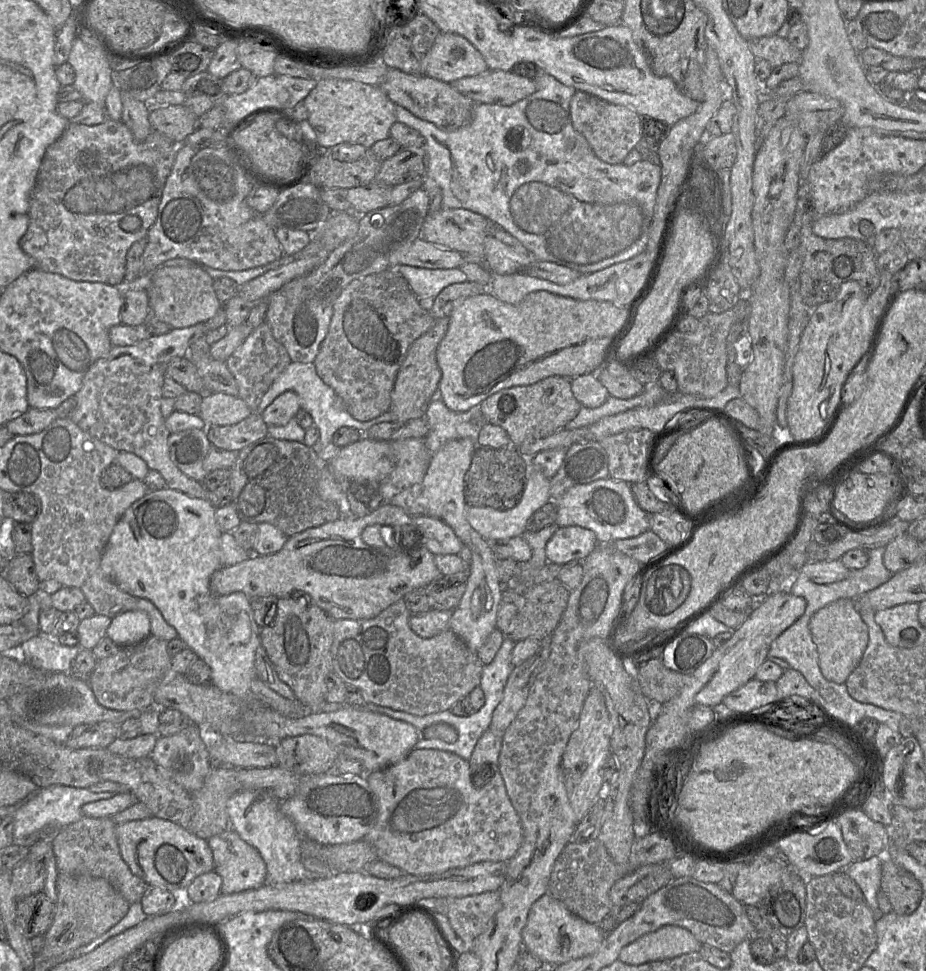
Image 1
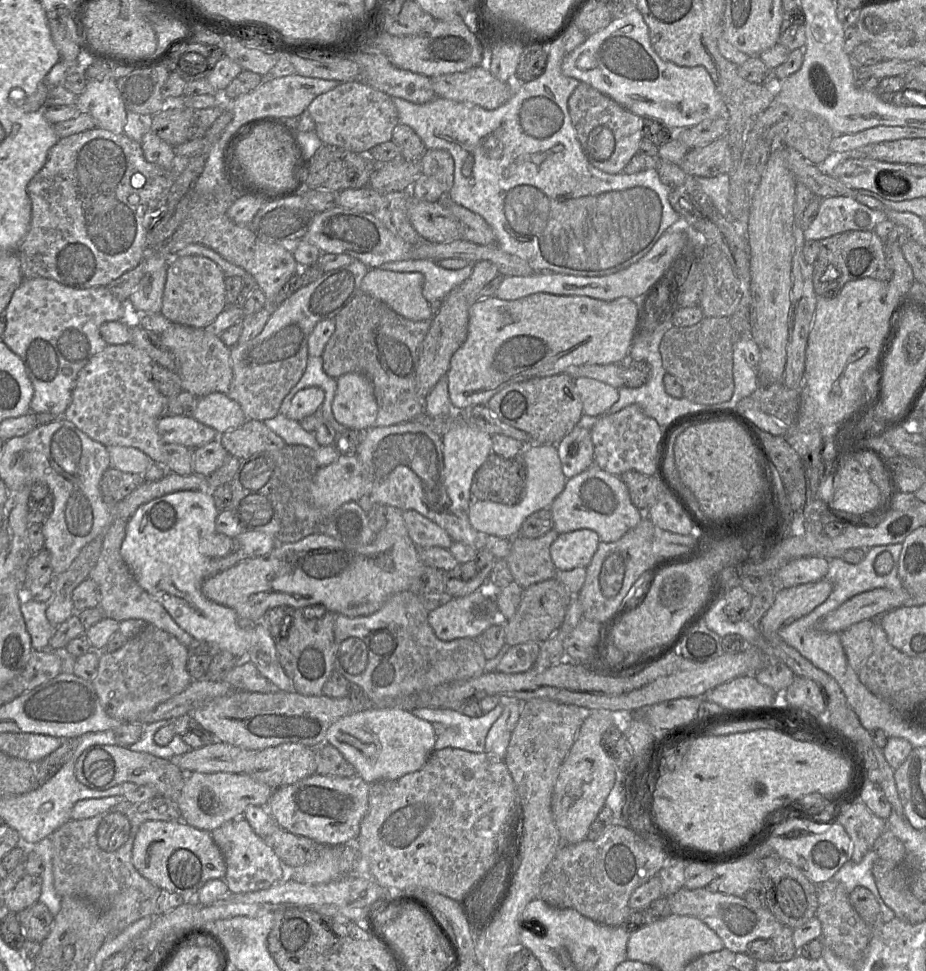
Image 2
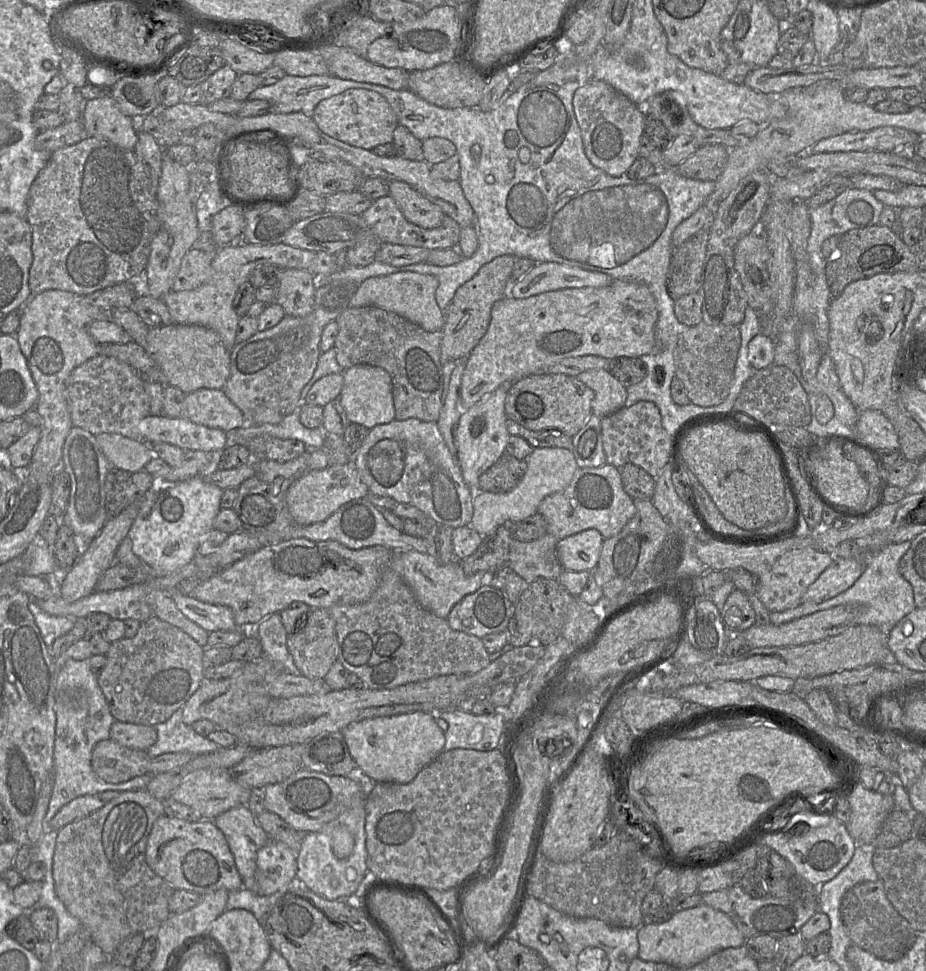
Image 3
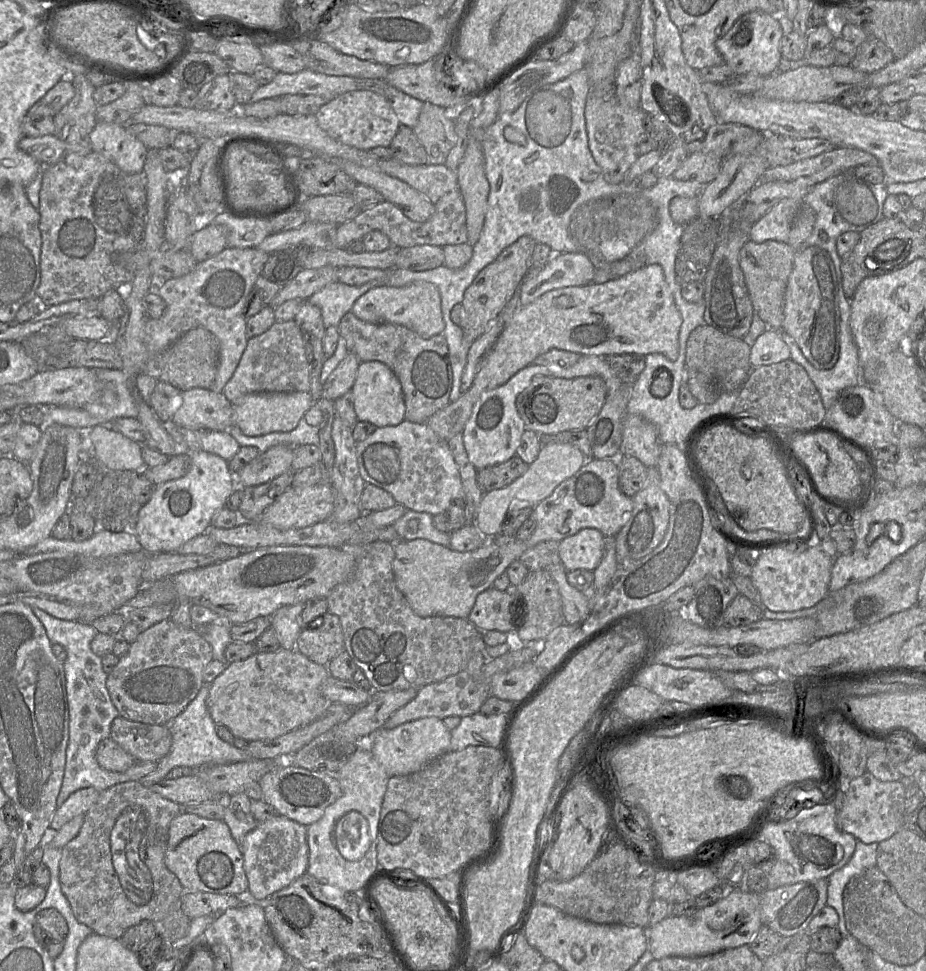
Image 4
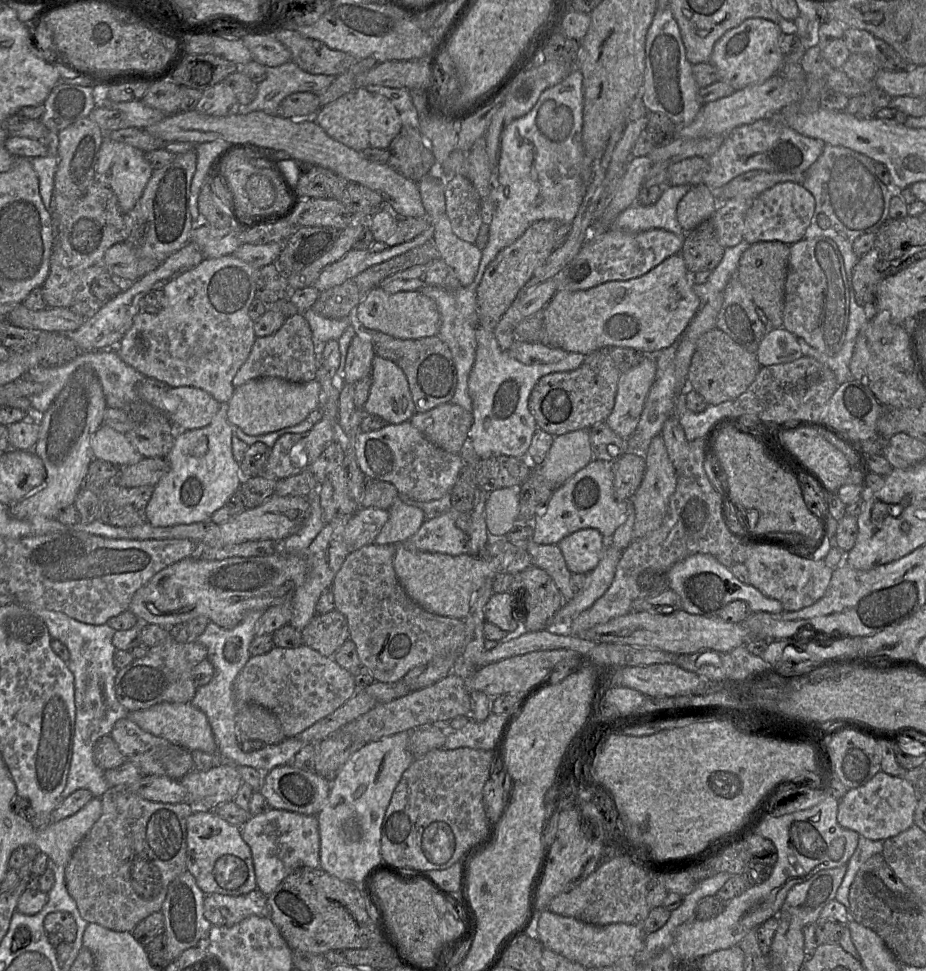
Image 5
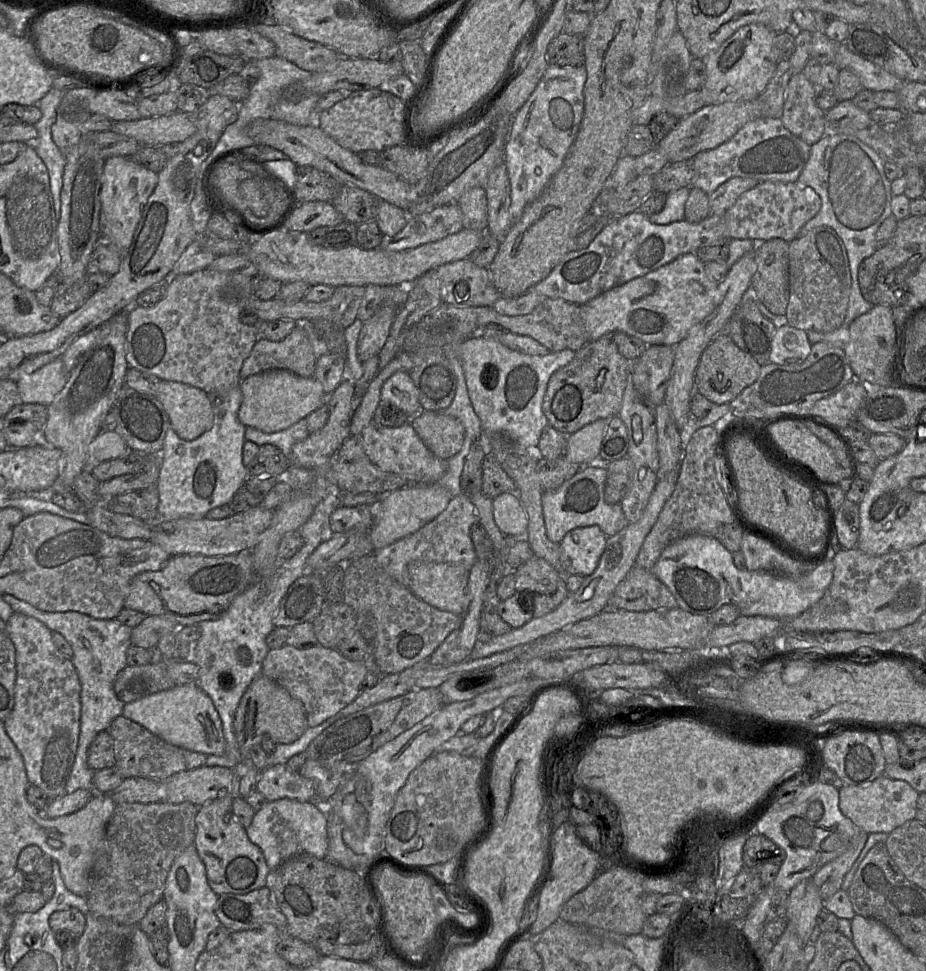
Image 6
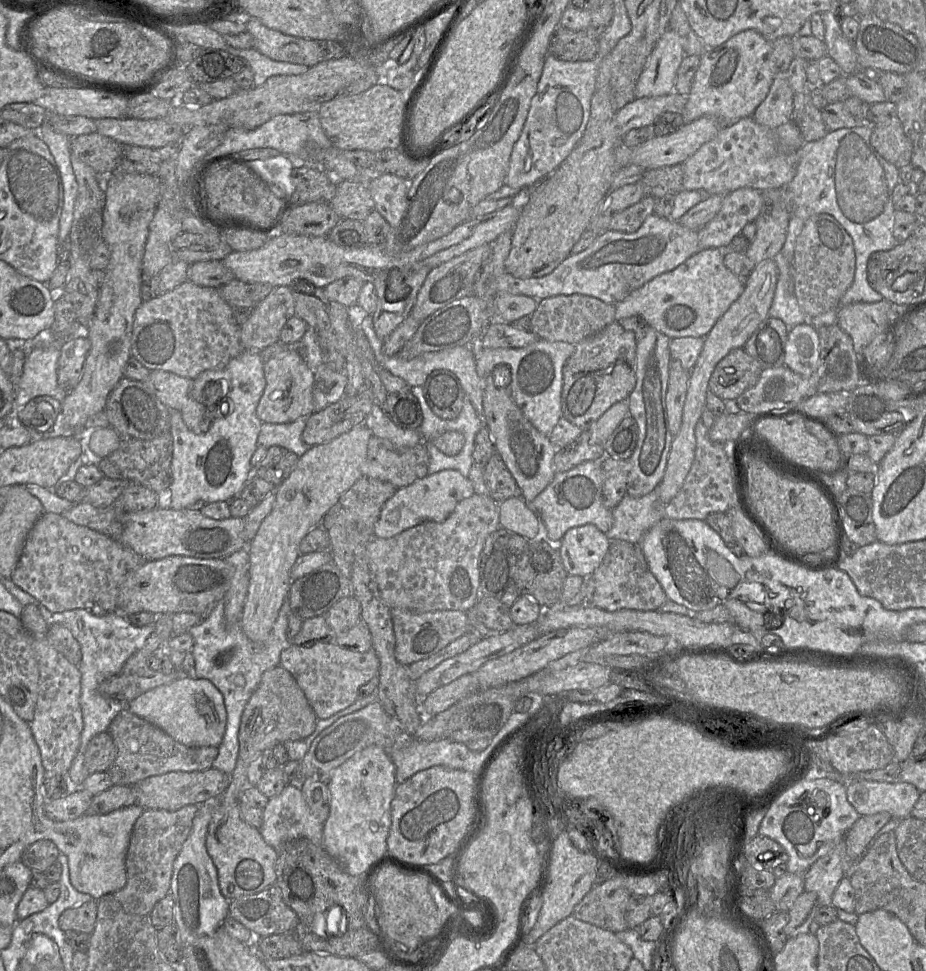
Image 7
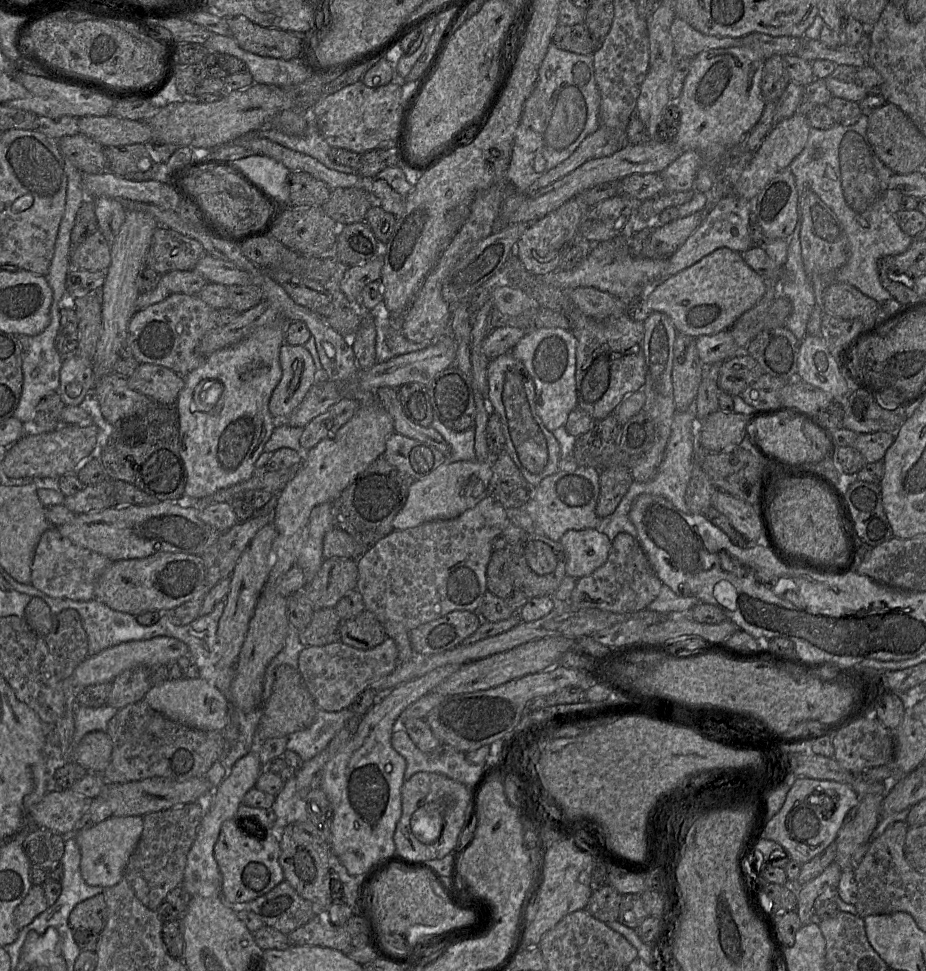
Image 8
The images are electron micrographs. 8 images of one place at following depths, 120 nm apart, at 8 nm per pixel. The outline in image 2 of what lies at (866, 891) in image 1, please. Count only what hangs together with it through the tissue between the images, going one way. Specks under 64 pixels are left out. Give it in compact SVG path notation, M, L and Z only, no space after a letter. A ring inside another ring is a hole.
M870 850L859 863L854 863L850 860L845 862L831 879L841 882L849 894L854 888L858 886L863 886L870 890L881 907L883 920L886 923L893 919L895 914L883 902L877 889L873 875L873 865L877 859L878 854L874 850Z

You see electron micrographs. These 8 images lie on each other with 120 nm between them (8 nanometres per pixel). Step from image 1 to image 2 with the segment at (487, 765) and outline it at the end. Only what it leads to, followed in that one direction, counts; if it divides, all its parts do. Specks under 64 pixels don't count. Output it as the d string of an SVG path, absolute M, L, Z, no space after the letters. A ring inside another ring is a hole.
M518 699L505 700L502 714L489 729L484 752L492 762L504 761L512 732L519 720L521 706L522 702Z

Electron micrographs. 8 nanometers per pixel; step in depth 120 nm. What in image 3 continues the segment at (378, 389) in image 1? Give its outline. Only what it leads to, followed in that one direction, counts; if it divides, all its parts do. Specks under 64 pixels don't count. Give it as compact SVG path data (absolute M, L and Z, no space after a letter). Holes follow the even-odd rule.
M377 306L348 307L337 317L336 323L338 334L333 348L338 364L344 370L366 364L387 371L393 385L395 420L415 418L424 422L437 422L444 401L443 363L440 355L442 331L428 332L417 324Z

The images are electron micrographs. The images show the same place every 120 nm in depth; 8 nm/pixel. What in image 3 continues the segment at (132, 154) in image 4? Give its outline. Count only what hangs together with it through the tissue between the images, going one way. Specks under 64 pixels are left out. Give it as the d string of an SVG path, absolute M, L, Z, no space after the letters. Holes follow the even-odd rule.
M110 93L87 100L84 104L82 123L91 137L103 138L129 150L138 141L138 123L121 112Z

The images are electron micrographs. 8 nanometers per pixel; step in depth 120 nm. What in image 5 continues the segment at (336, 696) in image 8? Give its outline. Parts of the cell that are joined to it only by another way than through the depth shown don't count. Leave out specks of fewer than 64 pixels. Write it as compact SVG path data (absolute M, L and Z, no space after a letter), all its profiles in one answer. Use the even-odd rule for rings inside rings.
M301 645L296 648L278 648L263 655L251 656L234 680L233 691L237 703L260 705L276 715L286 738L295 737L319 720L334 712L356 692L355 677L342 668L333 657L321 655L316 650Z

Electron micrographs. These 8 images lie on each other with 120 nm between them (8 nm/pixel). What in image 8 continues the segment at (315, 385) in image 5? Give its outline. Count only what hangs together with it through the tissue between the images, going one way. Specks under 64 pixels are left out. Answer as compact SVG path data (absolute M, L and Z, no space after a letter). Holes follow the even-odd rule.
M284 343L280 348L279 362L282 376L271 395L269 411L280 422L301 404L320 373L303 345Z

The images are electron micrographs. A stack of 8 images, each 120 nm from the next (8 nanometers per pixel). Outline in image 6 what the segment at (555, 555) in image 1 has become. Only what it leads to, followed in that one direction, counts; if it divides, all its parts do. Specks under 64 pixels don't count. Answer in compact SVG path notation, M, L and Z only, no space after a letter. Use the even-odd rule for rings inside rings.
M597 525L575 528L560 542L560 561L566 575L586 577L594 572L605 549L607 536Z

